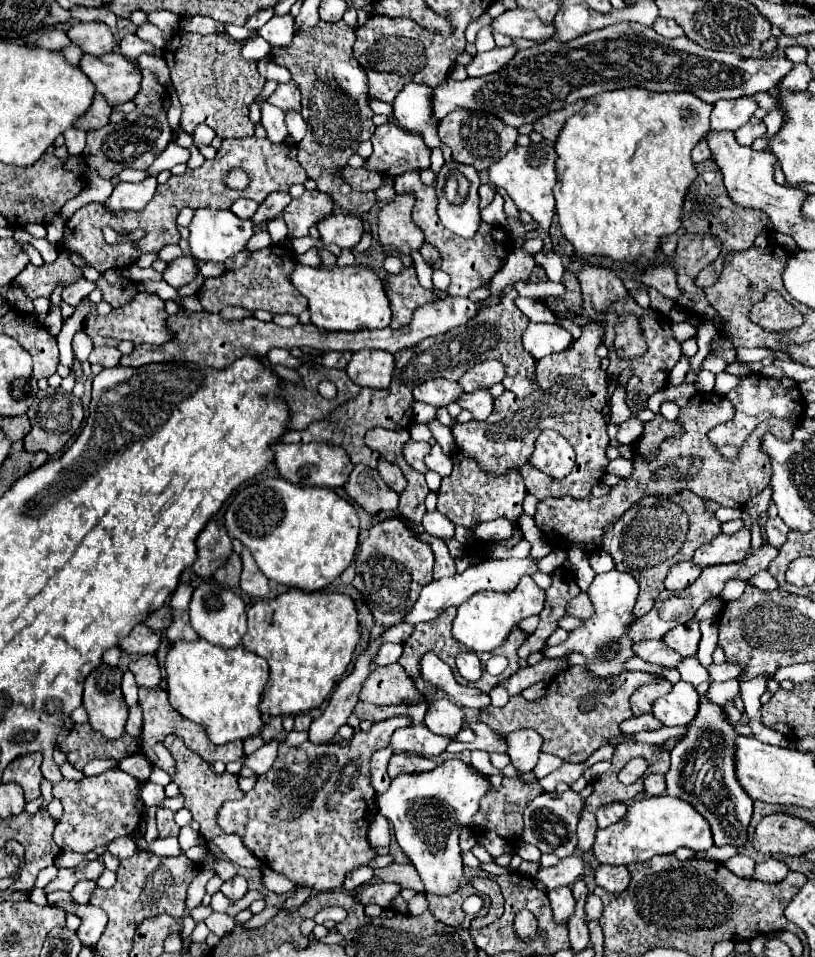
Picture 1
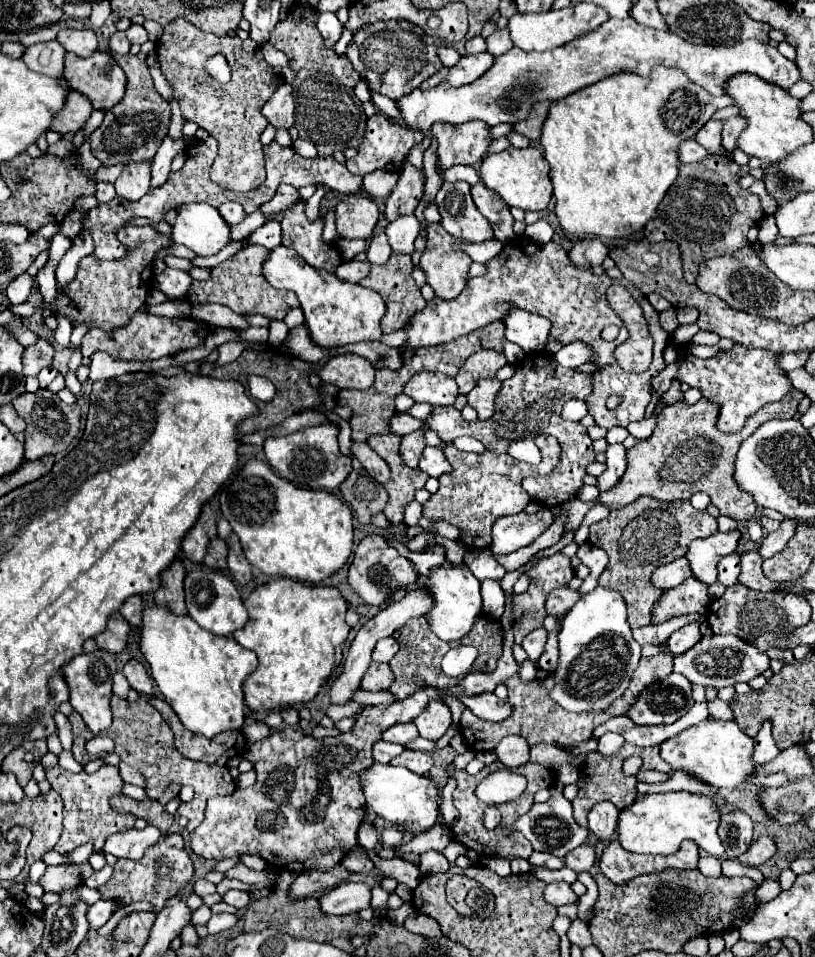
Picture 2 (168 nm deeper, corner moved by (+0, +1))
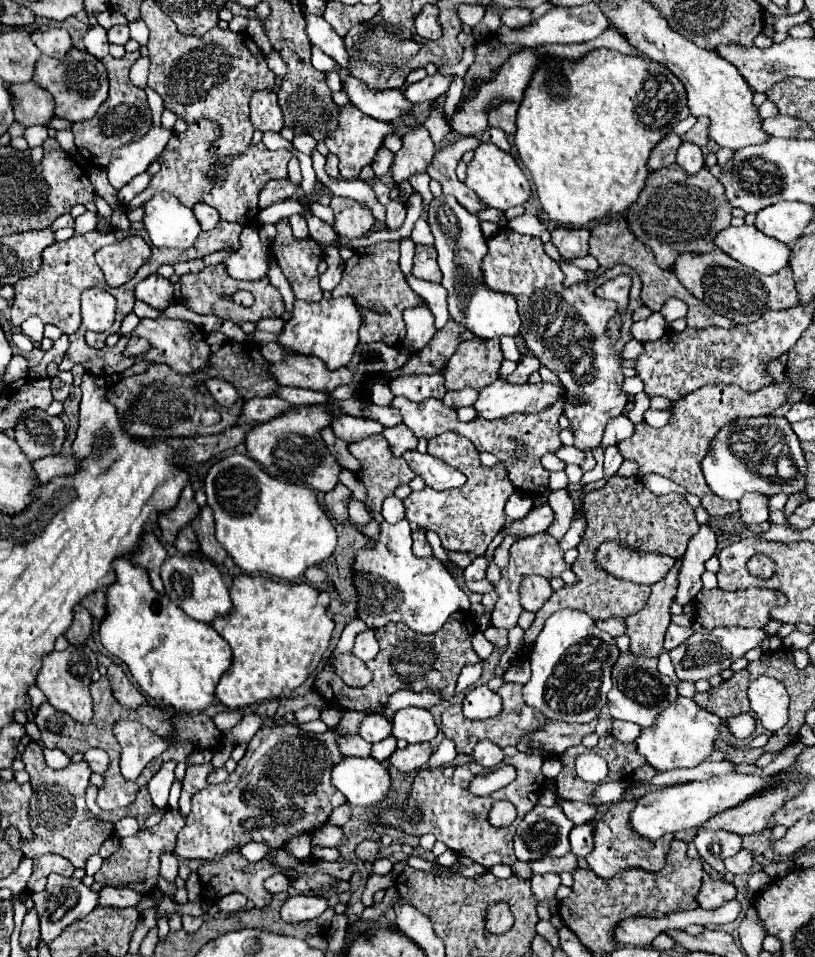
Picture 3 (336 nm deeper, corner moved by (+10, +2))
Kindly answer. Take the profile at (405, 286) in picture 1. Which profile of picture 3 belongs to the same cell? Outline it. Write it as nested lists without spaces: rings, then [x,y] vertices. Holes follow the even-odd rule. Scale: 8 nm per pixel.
[[[380,242],[376,246],[368,246],[358,250],[346,264],[342,272],[340,284],[332,290],[332,296],[352,296],[362,312],[362,326],[360,326],[360,340],[374,342],[386,340],[386,344],[396,346],[404,340],[406,328],[402,320],[402,312],[410,306],[420,302],[420,296],[408,286],[404,274],[398,266],[398,242]]]

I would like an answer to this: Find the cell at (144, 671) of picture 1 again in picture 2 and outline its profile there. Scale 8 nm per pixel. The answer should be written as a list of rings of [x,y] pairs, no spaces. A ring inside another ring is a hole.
[[[130,659],[130,661],[124,665],[122,673],[124,673],[124,677],[128,679],[128,683],[130,683],[130,687],[132,687],[134,691],[138,691],[138,693],[142,693],[142,695],[152,695],[152,693],[154,693],[154,683],[152,683],[148,671],[146,671],[138,661]]]

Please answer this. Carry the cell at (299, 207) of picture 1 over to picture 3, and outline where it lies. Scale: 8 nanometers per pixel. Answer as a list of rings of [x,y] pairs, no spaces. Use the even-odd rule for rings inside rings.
[[[282,218],[278,224],[278,234],[272,240],[272,254],[290,282],[294,296],[300,300],[320,300],[322,288],[320,288],[320,274],[318,274],[318,262],[322,260],[324,252],[318,246],[314,238],[296,240],[292,236],[292,228],[288,218]]]

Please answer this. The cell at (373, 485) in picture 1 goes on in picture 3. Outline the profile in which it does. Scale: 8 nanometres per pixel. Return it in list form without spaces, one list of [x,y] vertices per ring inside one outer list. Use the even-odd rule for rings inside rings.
[[[336,484],[332,492],[326,494],[326,506],[330,514],[336,518],[340,524],[348,524],[348,502],[352,500],[352,492],[344,484]]]

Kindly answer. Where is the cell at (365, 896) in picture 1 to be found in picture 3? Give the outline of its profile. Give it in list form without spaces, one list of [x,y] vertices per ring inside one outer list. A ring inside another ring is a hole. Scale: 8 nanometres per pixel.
[[[290,896],[282,908],[280,916],[284,922],[306,922],[318,918],[328,908],[328,900],[322,896]]]

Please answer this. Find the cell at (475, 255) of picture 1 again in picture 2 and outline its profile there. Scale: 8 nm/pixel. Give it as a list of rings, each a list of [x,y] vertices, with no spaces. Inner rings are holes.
[[[440,223],[428,225],[428,243],[422,255],[426,283],[442,299],[454,299],[462,293],[472,259],[466,253],[452,251],[452,239]]]

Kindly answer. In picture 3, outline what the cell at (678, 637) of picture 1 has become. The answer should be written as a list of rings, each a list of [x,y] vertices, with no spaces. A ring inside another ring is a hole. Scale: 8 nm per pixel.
[[[670,624],[668,630],[666,630],[666,638],[664,638],[664,648],[666,650],[674,650],[676,646],[680,646],[686,638],[690,638],[694,630],[692,628],[682,628],[682,626],[676,626],[676,624]]]

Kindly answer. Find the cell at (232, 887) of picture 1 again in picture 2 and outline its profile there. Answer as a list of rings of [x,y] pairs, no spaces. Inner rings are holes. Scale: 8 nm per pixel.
[[[228,891],[224,897],[222,897],[228,905],[234,905],[236,909],[244,909],[248,903],[250,903],[250,895],[246,891]]]

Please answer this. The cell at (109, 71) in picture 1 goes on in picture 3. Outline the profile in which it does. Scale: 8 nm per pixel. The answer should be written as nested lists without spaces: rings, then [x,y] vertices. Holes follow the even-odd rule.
[[[72,48],[62,60],[40,56],[34,72],[34,82],[52,92],[56,100],[56,118],[66,118],[70,122],[94,118],[100,104],[108,98],[108,72],[104,64],[98,58],[90,56],[86,50]]]

